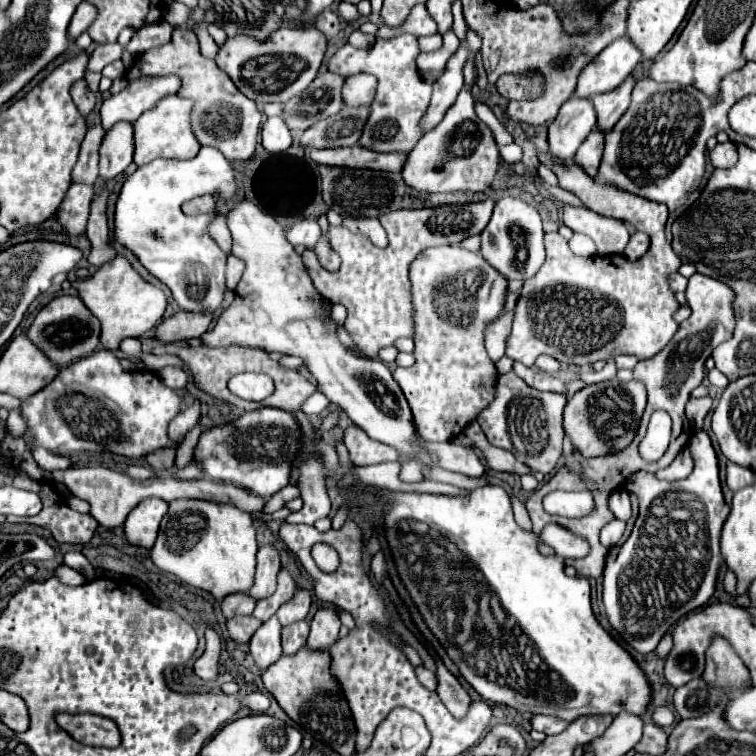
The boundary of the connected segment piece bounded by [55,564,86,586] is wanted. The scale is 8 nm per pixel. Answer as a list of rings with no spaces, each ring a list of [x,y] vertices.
[[[64,564],[56,569],[55,575],[62,583],[70,586],[78,586],[86,582],[80,573],[74,571],[74,569],[70,569],[70,567]]]

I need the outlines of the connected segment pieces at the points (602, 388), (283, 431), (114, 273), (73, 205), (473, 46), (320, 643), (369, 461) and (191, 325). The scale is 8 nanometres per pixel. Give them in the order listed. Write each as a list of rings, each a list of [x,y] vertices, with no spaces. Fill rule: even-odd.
[[[604,381],[586,385],[576,391],[564,409],[564,429],[572,439],[572,445],[586,457],[606,455],[610,451],[622,451],[634,439],[638,423],[646,407],[646,387],[642,381]]]
[[[258,409],[244,413],[240,419],[228,425],[214,427],[200,435],[196,445],[196,461],[204,469],[206,477],[226,483],[242,485],[260,497],[272,497],[288,485],[290,465],[288,457],[300,453],[300,427],[292,413],[282,409]]]
[[[124,257],[104,263],[104,267],[98,267],[88,279],[78,281],[76,289],[82,303],[90,307],[90,313],[100,321],[100,343],[108,351],[116,351],[126,337],[142,337],[152,331],[166,309],[164,291],[154,283],[146,283]]]
[[[74,183],[64,201],[60,203],[56,211],[56,219],[62,225],[62,231],[76,237],[86,231],[86,221],[88,221],[88,209],[90,209],[90,199],[94,195],[94,187]]]
[[[466,31],[466,45],[460,45],[458,53],[446,63],[448,71],[434,83],[434,91],[432,91],[432,101],[428,105],[428,111],[424,113],[422,117],[422,131],[428,133],[432,131],[446,115],[446,111],[454,105],[460,89],[462,89],[462,83],[464,83],[464,77],[462,77],[462,65],[468,57],[468,51],[474,51],[478,53],[478,47],[480,47],[480,39],[474,31]]]
[[[332,607],[318,609],[312,619],[312,629],[308,637],[308,649],[322,651],[328,649],[332,643],[336,643],[340,631],[340,619]]]
[[[360,427],[344,429],[344,443],[350,451],[354,465],[374,465],[382,461],[398,461],[400,453],[380,441],[370,439]]]
[[[178,311],[156,327],[154,339],[158,339],[160,343],[176,343],[176,341],[188,341],[192,337],[202,337],[208,331],[210,321],[212,313]]]

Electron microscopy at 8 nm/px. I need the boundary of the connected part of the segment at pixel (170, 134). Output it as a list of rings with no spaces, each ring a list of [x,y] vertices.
[[[168,95],[154,109],[146,111],[134,121],[134,163],[138,167],[154,159],[192,159],[198,155],[200,145],[190,131],[190,99]]]

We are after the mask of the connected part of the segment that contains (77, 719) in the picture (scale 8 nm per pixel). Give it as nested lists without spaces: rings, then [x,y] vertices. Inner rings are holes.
[[[60,713],[56,717],[56,723],[82,745],[96,745],[110,749],[120,745],[118,725],[108,717],[100,717],[92,713],[80,713],[80,715]]]

